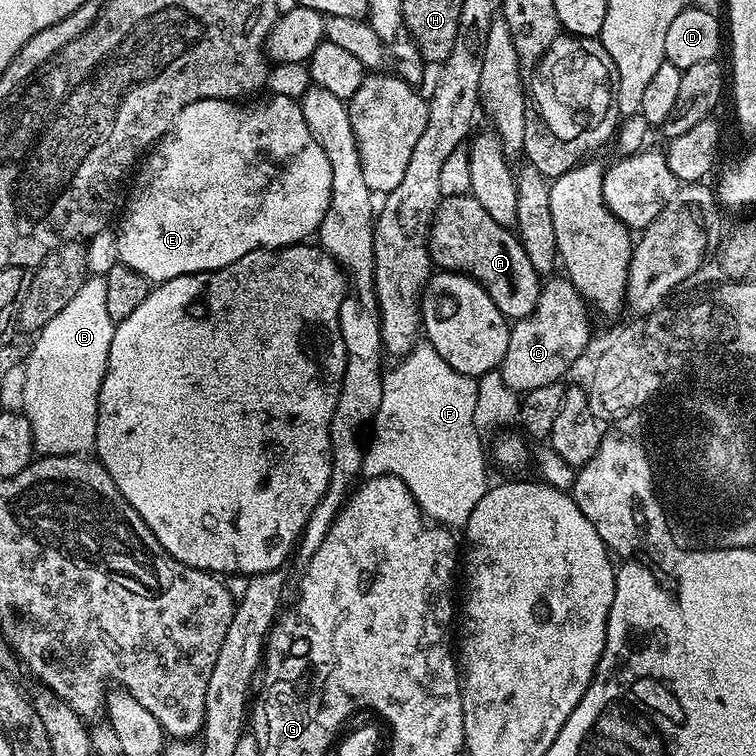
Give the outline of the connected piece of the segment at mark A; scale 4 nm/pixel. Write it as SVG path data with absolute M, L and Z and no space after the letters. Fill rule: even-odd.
M472 195L446 196L436 207L436 215L432 217L432 226L428 229L428 252L432 256L432 263L437 269L450 272L463 272L479 281L490 294L498 310L515 322L526 318L537 306L542 283L539 272L534 270L526 250L519 237L509 228L502 227L487 213L485 204L478 202Z

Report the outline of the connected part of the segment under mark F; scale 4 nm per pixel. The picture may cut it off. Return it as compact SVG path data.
M427 342L417 343L416 347L399 361L397 368L390 367L383 373L384 389L382 390L382 402L378 407L375 416L374 429L376 433L372 436L372 441L367 442L366 451L364 453L363 475L369 476L397 476L402 478L404 485L410 490L410 494L416 500L416 505L420 511L424 513L429 521L435 522L441 526L453 526L452 524L467 525L470 514L474 510L474 506L478 506L478 502L482 502L482 498L488 493L490 481L488 481L488 468L484 465L484 448L480 445L481 429L476 428L474 422L474 408L476 398L477 381L473 377L466 374L458 374L450 366L450 362L446 362L446 358L442 358L442 354L438 354L438 350L434 350L434 346Z

